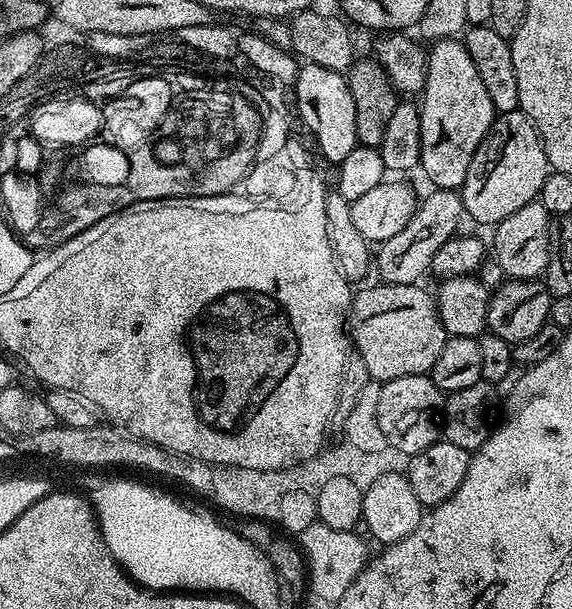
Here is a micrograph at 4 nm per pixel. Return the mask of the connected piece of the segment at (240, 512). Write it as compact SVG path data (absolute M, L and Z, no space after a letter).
M339 442L331 448L325 447L316 456L306 462L295 464L293 468L282 470L246 470L235 468L233 472L216 472L216 496L224 500L225 513L233 516L250 516L253 520L271 521L278 502L282 502L290 490L306 490L315 494L330 482L330 478L350 478L360 488L369 488L382 474L404 472L410 457L396 448L386 450L358 450L358 446L350 446Z

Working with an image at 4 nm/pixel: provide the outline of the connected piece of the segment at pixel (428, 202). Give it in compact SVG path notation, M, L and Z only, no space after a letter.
M436 188L428 197L421 199L416 206L416 212L394 234L394 238L385 240L379 245L378 251L374 256L374 268L378 273L379 279L385 284L416 284L423 281L424 275L429 275L432 259L437 254L439 248L447 240L455 237L458 230L456 226L465 215L464 203L460 201L459 191L451 188Z

